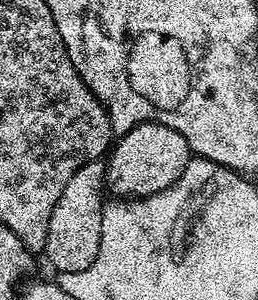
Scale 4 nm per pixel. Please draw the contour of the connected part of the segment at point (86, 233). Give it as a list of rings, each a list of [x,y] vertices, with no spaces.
[[[91,160],[82,166],[66,182],[58,203],[50,216],[50,226],[47,228],[47,246],[45,257],[56,268],[57,273],[78,273],[86,270],[98,256],[98,247],[101,246],[102,214],[106,203],[103,192],[107,185],[107,163]]]

